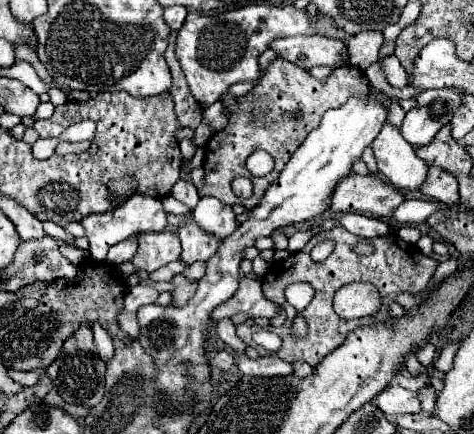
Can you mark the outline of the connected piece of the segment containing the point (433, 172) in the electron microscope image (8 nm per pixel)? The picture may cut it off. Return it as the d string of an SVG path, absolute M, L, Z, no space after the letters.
M430 167L428 177L420 189L428 199L436 199L446 205L458 203L458 181L440 167Z

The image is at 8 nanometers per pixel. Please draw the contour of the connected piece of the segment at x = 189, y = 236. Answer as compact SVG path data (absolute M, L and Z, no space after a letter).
M184 219L180 223L176 235L182 243L180 259L188 265L194 261L208 261L224 241L220 237L214 237L214 235L202 231L194 219Z

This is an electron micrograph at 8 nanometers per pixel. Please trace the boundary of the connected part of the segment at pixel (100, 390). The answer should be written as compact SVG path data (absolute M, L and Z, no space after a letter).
M82 323L78 327L78 331L74 331L74 335L70 335L64 341L64 347L62 347L60 355L46 369L46 373L50 375L52 383L56 385L60 397L66 399L68 403L76 403L76 405L84 405L84 407L94 407L94 405L98 405L102 401L102 397L104 397L106 363L96 353L94 335L92 335L92 329L90 329L88 323Z

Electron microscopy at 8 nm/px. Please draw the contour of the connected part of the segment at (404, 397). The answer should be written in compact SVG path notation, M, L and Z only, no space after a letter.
M400 385L386 387L376 399L376 407L384 411L386 415L398 415L398 413L420 413L420 399L416 391L408 391Z

